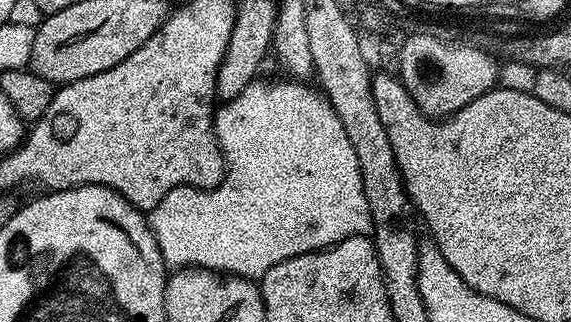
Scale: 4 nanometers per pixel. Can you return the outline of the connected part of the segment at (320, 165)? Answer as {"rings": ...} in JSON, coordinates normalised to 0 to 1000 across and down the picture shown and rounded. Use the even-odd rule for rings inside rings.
{"rings":[[[518,248],[496,252],[445,252],[422,292],[391,320],[377,345],[378,438],[385,444],[385,475],[392,481],[396,506],[392,559],[384,578],[373,578],[368,590],[350,590],[343,578],[306,578],[298,596],[291,596],[291,609],[284,609],[280,630],[257,668],[259,699],[266,705],[270,733],[277,745],[277,770],[296,829],[375,839],[394,857],[454,870],[466,842],[480,832],[480,820],[494,820],[494,807],[508,807],[515,795],[541,789],[552,776],[573,776],[585,755],[616,739],[622,727],[650,730],[651,674],[648,646],[641,634],[641,596],[634,584],[634,534],[627,522],[627,484],[620,484],[620,447],[613,447],[613,422],[606,422],[606,398],[599,398],[599,373],[592,373],[585,335],[566,289],[552,276],[546,283],[539,261],[527,261]]]}

